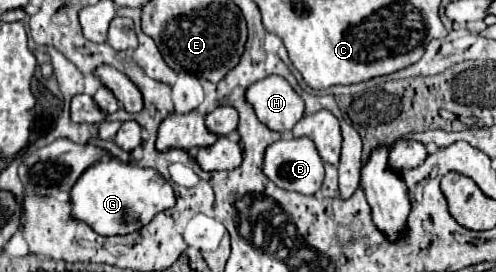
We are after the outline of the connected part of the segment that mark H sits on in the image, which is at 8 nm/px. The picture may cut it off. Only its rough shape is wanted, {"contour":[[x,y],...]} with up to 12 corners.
{"contour":[[281,76],[245,92],[257,118],[289,132],[305,112],[303,100]]}

